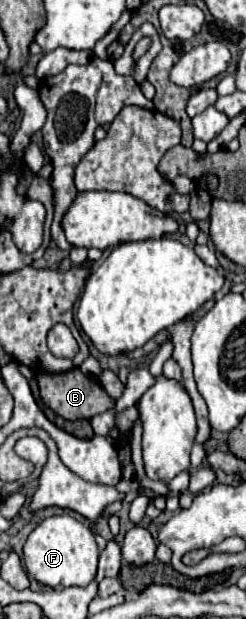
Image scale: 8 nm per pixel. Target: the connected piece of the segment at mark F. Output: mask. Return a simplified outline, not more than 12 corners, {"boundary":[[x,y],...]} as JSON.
{"boundary":[[69,515],[29,533],[29,577],[53,589],[89,585],[99,549]]}

